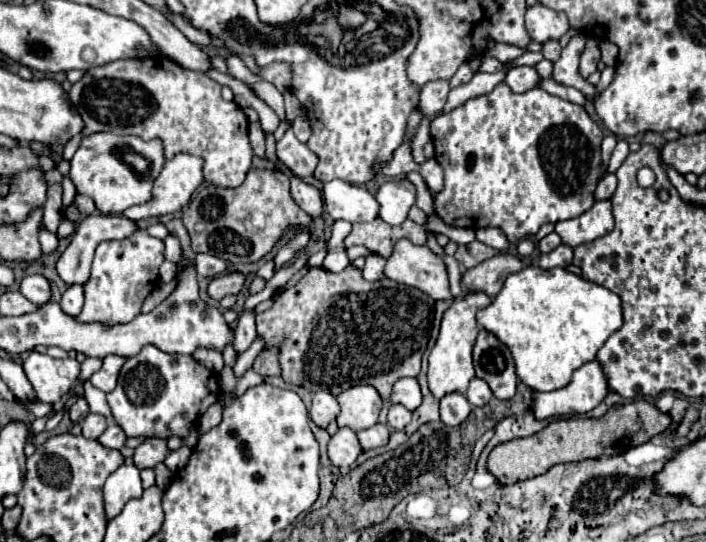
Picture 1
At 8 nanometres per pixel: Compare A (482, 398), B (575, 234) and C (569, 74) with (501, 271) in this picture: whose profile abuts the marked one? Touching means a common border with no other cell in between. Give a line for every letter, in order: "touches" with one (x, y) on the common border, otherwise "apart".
A: apart
B: apart
C: apart

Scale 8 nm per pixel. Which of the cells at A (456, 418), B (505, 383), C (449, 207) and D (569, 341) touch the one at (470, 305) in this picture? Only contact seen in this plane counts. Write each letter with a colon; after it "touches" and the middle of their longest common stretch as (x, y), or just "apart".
A: touches (452, 392)
B: touches (472, 353)
C: apart
D: touches (478, 310)

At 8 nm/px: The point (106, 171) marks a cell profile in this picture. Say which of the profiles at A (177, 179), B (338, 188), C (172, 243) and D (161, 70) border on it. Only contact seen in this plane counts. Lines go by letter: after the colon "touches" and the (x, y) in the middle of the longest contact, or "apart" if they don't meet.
A: touches (151, 191)
B: apart
C: apart
D: touches (134, 135)

